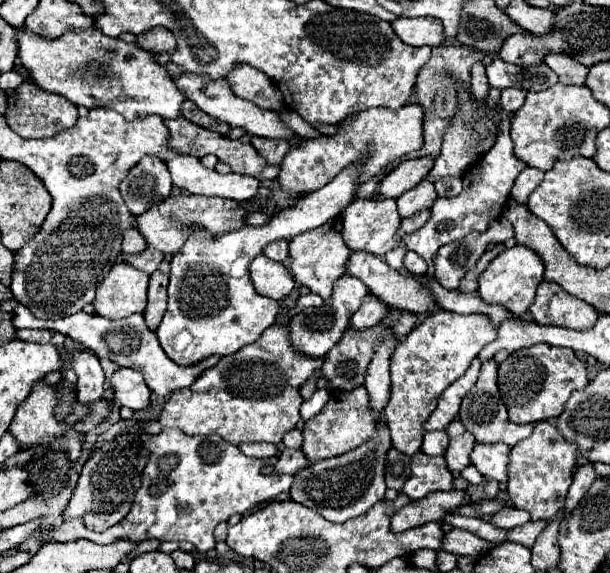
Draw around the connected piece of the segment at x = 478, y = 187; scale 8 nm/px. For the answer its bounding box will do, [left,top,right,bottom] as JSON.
[404,89,526,277]

